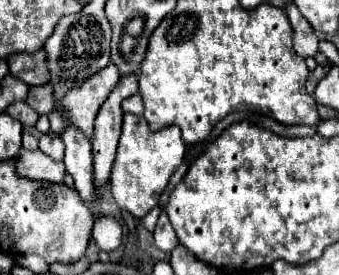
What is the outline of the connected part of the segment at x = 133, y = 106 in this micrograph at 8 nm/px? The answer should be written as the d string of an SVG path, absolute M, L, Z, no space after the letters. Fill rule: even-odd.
M136 93L136 95L128 97L128 99L124 99L124 103L122 103L122 111L124 111L124 113L142 115L142 113L144 113L144 105L142 105L142 99L140 99L140 95Z

